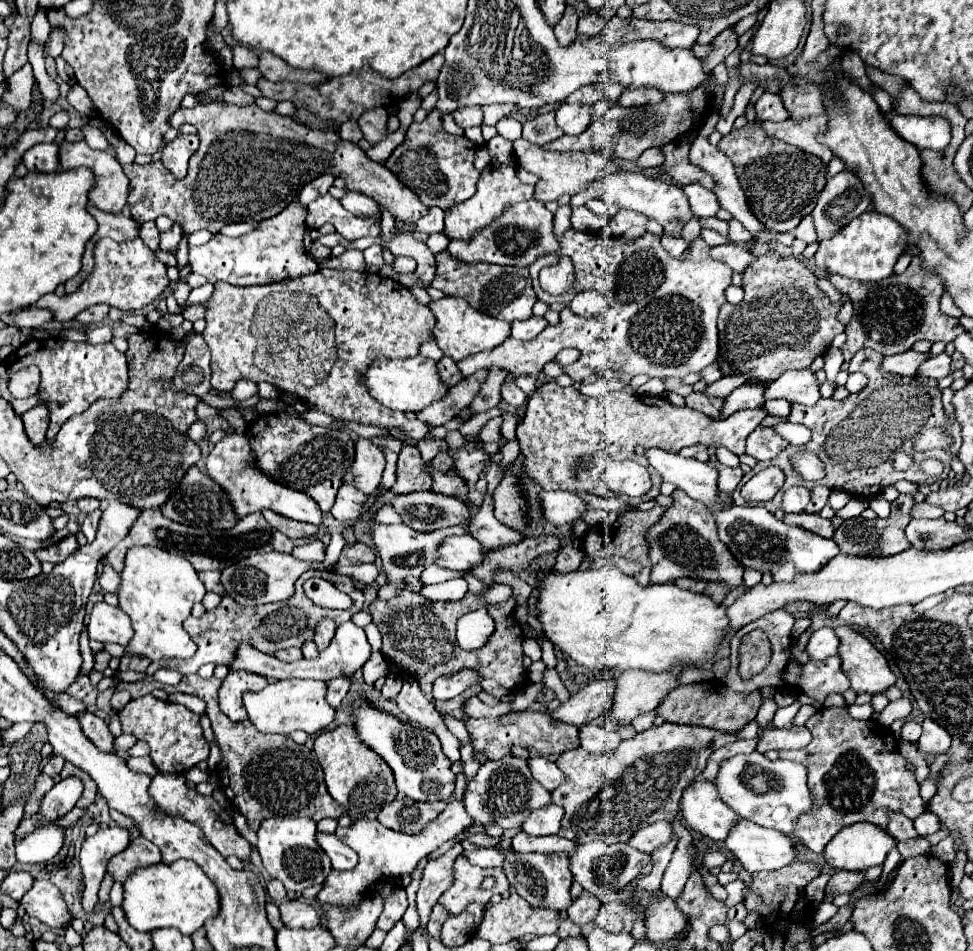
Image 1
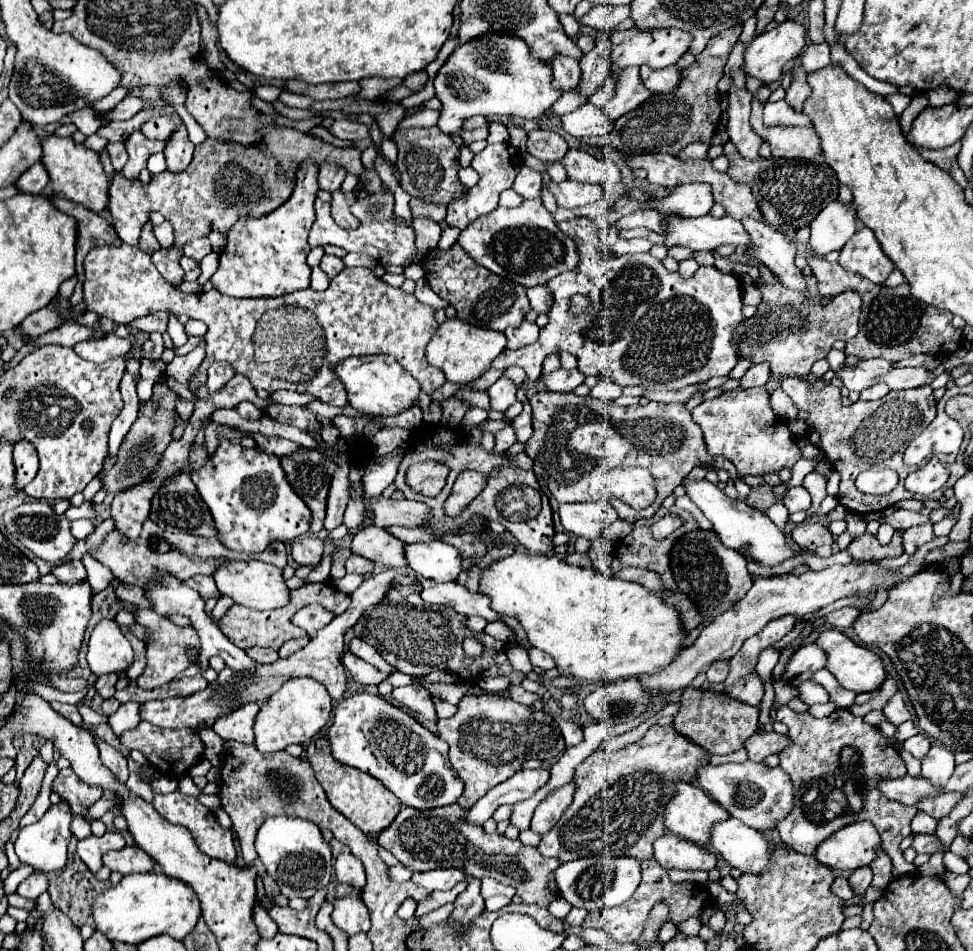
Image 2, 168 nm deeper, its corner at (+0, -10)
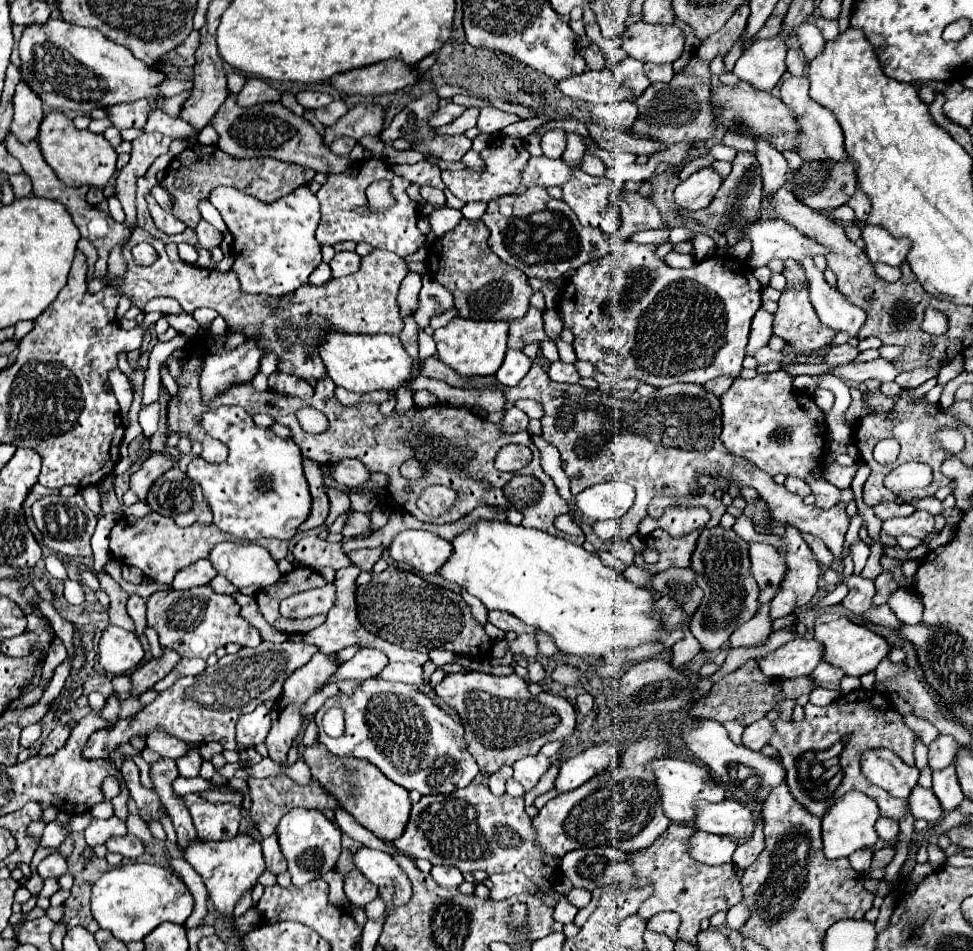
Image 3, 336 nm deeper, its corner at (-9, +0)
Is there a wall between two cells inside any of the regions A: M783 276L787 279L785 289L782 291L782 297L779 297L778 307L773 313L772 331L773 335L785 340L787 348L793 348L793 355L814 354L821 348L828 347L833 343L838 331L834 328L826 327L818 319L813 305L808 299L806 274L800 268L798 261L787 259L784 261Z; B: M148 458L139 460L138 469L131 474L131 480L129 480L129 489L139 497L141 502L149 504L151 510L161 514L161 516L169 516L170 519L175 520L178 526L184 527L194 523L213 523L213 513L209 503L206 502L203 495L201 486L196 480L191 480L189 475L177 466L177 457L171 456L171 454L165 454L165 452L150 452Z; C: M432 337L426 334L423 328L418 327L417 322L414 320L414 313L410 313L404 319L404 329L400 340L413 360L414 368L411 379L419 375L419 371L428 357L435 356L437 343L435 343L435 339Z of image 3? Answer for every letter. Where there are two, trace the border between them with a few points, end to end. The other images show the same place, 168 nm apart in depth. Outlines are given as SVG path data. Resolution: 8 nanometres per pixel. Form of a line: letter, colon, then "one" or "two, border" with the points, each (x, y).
A: one
B: two, border (174, 467), (165, 471), (152, 484), (145, 497), (146, 501)
C: two, border (418, 327), (416, 330), (416, 341), (417, 366), (419, 370)

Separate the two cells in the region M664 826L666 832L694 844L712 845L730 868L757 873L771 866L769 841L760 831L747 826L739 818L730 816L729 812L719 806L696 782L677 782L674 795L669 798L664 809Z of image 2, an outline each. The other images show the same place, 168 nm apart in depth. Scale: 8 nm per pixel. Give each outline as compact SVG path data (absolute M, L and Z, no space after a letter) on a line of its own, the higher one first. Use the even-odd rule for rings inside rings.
M677 782L674 795L669 798L664 809L664 826L666 832L704 846L709 844L709 831L713 823L722 822L729 816L729 812L719 806L696 782Z
M729 816L722 822L713 823L709 844L730 868L757 873L771 866L769 841L739 818Z

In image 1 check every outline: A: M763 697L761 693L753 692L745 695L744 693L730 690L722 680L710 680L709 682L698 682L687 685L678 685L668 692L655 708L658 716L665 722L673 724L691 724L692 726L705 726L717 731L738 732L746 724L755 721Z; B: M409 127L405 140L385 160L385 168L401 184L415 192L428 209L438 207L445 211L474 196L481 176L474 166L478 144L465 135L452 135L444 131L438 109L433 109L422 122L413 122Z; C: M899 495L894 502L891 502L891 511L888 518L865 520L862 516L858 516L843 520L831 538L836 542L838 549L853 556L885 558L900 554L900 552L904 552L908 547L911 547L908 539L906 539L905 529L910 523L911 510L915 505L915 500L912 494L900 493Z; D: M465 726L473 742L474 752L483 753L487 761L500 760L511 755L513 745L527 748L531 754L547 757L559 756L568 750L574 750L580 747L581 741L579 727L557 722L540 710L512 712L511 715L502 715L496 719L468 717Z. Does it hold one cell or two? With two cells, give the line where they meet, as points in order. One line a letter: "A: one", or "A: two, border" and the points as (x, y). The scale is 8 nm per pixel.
A: one
B: one
C: one
D: one

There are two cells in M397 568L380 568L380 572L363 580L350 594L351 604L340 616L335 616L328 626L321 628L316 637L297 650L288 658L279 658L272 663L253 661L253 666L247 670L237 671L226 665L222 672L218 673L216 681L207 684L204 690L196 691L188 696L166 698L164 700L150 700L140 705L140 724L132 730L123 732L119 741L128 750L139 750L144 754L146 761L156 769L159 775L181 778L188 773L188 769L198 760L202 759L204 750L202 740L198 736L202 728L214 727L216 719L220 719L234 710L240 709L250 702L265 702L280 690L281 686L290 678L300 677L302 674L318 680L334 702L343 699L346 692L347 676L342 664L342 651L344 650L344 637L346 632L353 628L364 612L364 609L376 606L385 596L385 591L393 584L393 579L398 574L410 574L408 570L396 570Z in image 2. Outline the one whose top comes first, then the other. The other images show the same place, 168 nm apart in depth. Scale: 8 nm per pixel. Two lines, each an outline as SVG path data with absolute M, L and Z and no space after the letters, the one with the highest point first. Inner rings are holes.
M380 568L380 572L363 580L350 594L351 604L340 616L335 616L328 626L321 628L316 637L297 650L288 658L279 658L272 663L253 661L253 666L247 670L237 671L226 665L222 672L218 673L216 681L207 684L204 690L196 691L188 696L166 698L164 700L150 700L140 705L139 715L141 720L164 729L189 729L194 736L198 736L202 728L214 727L216 719L220 719L234 710L240 709L250 702L265 702L280 690L281 686L290 678L300 677L302 674L318 680L334 702L343 699L346 692L347 676L342 664L342 651L344 650L344 637L346 632L353 628L364 612L364 609L376 606L385 596L385 591L393 584L393 579L398 574L410 574L408 570L396 570L397 568Z
M141 720L136 728L123 732L119 741L128 750L139 750L144 754L147 763L152 765L159 775L173 776L177 779L187 775L188 769L202 759L202 751L204 750L200 737L194 736L189 729L159 728L145 722L145 720Z

